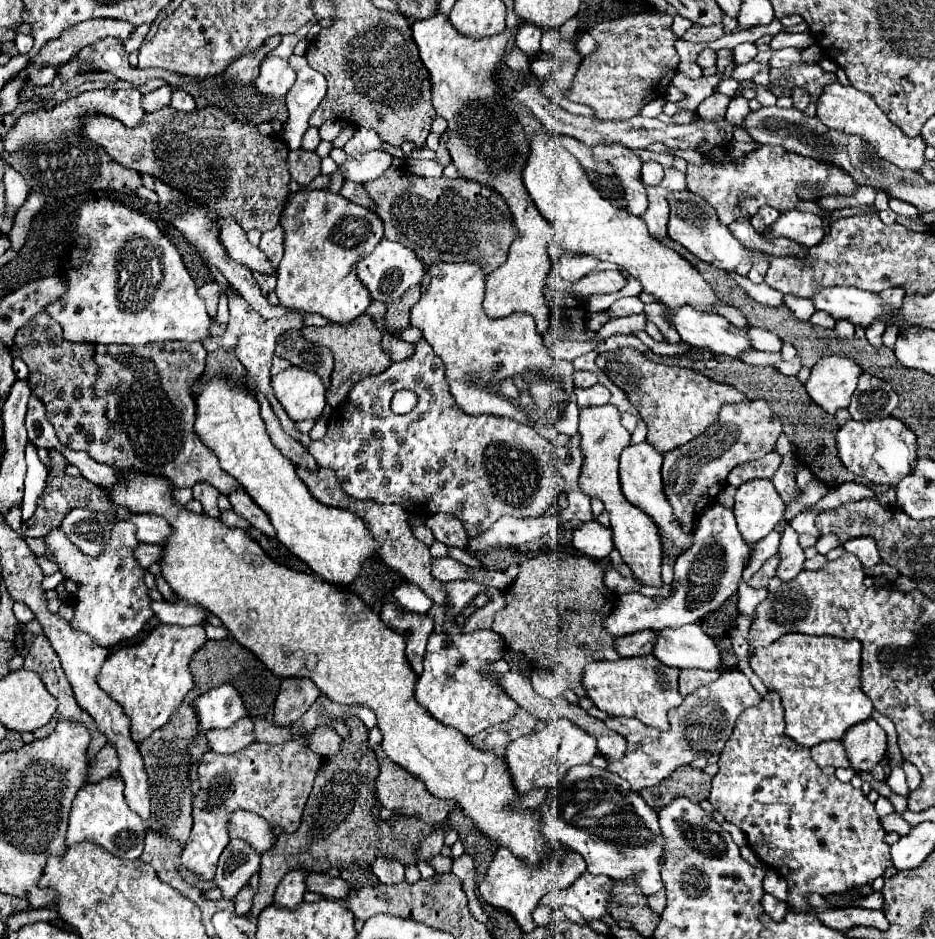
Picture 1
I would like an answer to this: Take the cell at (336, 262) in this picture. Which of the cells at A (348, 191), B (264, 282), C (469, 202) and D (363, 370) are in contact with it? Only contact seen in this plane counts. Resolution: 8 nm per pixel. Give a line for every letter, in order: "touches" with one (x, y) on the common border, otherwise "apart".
A: touches (356, 203)
B: touches (274, 289)
C: touches (382, 223)
D: touches (348, 324)

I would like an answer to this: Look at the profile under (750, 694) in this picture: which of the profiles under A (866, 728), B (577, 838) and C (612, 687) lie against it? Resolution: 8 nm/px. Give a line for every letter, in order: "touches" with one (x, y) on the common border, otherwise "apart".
A: apart
B: touches (623, 778)
C: touches (641, 721)

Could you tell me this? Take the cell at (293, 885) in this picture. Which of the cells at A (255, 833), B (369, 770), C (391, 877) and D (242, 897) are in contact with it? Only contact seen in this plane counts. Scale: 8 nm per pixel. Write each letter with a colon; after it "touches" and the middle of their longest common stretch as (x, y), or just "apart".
A: apart
B: touches (282, 877)
C: apart
D: apart

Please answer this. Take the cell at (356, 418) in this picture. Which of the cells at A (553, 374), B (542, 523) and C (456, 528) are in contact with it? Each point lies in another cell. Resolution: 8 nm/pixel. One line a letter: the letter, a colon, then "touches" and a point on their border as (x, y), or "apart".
A: touches (454, 397)
B: touches (512, 516)
C: touches (454, 516)

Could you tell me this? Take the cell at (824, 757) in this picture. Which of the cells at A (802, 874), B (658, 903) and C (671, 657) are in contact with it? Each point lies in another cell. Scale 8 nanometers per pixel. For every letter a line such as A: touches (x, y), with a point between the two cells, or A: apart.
A: touches (814, 759)
B: apart
C: apart

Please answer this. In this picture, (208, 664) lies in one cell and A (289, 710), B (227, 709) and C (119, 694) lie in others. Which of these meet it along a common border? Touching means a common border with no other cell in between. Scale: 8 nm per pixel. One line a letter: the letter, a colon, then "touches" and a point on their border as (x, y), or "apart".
A: touches (279, 688)
B: touches (240, 694)
C: touches (190, 671)

